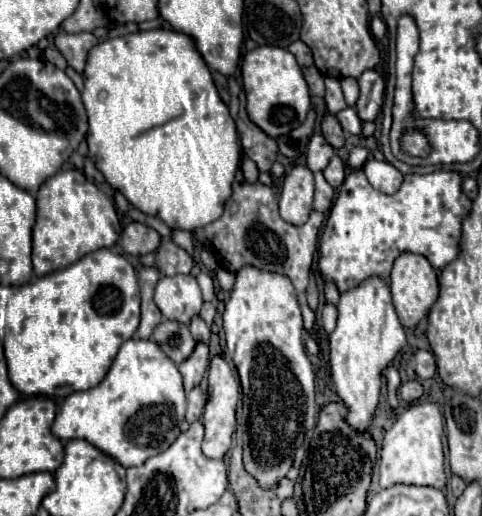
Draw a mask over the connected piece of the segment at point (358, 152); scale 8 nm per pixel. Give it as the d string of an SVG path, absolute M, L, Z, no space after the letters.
M362 145L354 147L354 149L352 149L352 153L350 153L350 159L348 159L350 167L362 167L362 165L364 165L364 161L368 159L368 155L370 155L370 151L368 151L366 147L362 147Z

